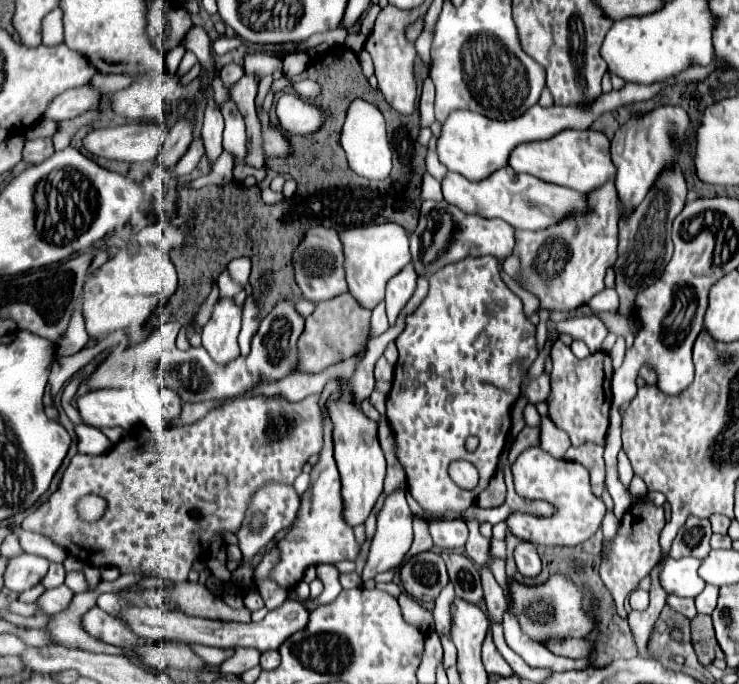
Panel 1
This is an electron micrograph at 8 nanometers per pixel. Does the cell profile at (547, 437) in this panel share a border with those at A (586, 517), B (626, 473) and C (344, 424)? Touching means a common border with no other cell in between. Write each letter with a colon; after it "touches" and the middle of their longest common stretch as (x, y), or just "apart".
A: touches (549, 453)
B: apart
C: apart

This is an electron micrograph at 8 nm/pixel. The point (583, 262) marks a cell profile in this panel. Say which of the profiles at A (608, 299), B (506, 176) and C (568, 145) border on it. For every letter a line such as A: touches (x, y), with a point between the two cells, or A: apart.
A: touches (595, 295)
B: touches (559, 221)
C: touches (599, 187)

